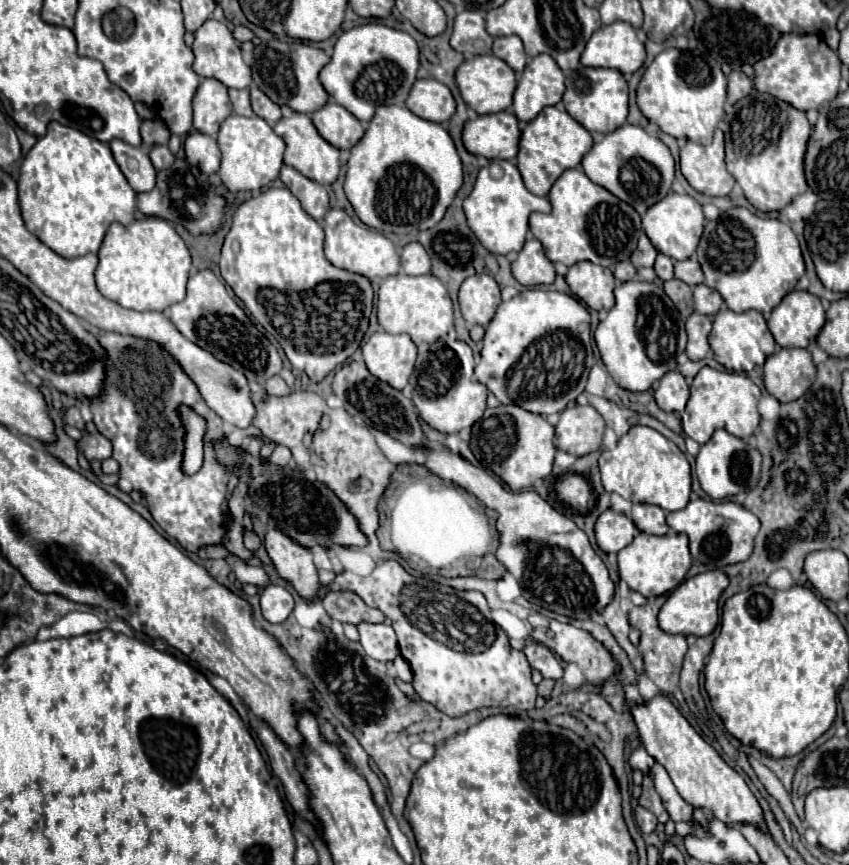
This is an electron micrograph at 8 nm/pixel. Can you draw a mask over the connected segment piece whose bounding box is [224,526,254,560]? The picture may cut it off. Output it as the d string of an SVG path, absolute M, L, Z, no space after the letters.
M234 526L234 528L230 528L228 534L226 534L226 538L224 538L224 546L226 546L228 552L240 556L242 560L250 560L254 554L252 554L250 550L244 548L244 544L242 544L242 532L244 532L242 526Z

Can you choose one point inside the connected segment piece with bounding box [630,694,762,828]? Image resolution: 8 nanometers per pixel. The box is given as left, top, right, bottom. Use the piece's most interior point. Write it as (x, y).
(700, 775)

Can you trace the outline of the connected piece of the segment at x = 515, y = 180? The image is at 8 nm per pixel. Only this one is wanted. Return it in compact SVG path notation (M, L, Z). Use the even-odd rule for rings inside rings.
M491 160L489 165L478 172L476 184L470 196L464 200L464 214L470 230L494 254L508 254L522 250L522 242L528 232L530 212L550 212L546 196L536 196L526 190L516 164L508 160Z

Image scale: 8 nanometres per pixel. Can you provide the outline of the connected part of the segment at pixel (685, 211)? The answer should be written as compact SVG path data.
M668 192L666 198L650 206L650 210L642 216L642 228L658 252L674 260L686 260L694 254L698 240L702 236L702 230L704 230L702 206L688 194Z

